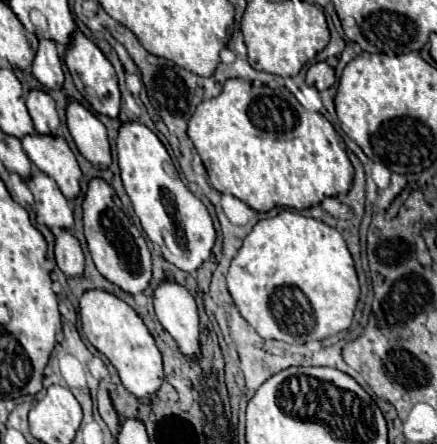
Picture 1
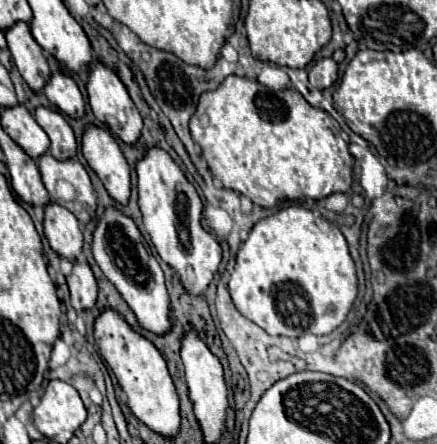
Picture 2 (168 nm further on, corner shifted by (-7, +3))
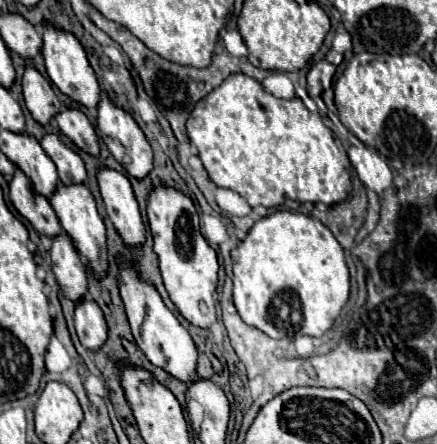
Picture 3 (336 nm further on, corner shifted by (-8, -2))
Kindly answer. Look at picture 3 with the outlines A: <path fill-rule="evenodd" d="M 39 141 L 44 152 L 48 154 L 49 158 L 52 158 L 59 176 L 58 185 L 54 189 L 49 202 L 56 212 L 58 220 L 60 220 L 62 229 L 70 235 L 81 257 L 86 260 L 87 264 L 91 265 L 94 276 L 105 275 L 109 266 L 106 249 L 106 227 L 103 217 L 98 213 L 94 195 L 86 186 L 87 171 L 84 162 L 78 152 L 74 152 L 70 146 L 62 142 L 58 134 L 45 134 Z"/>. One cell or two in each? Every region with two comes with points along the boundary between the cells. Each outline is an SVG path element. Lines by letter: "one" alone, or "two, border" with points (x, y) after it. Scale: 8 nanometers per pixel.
A: two, border (59, 181), (61, 180), (64, 183), (84, 183)

